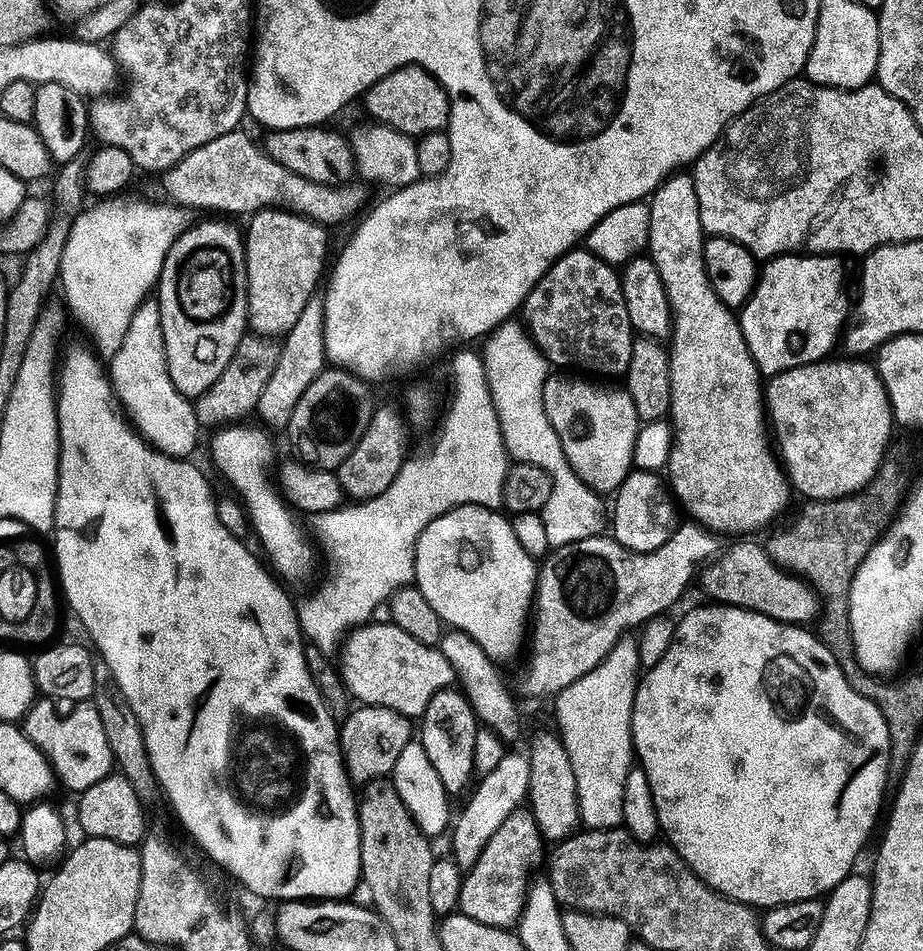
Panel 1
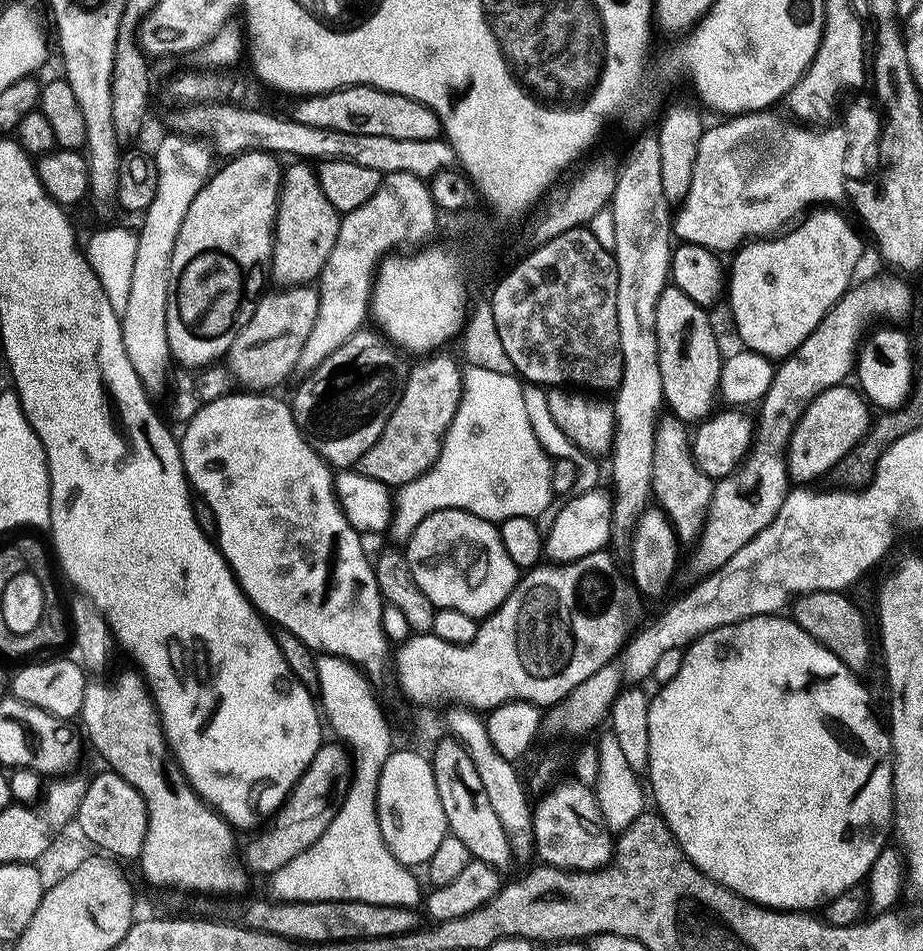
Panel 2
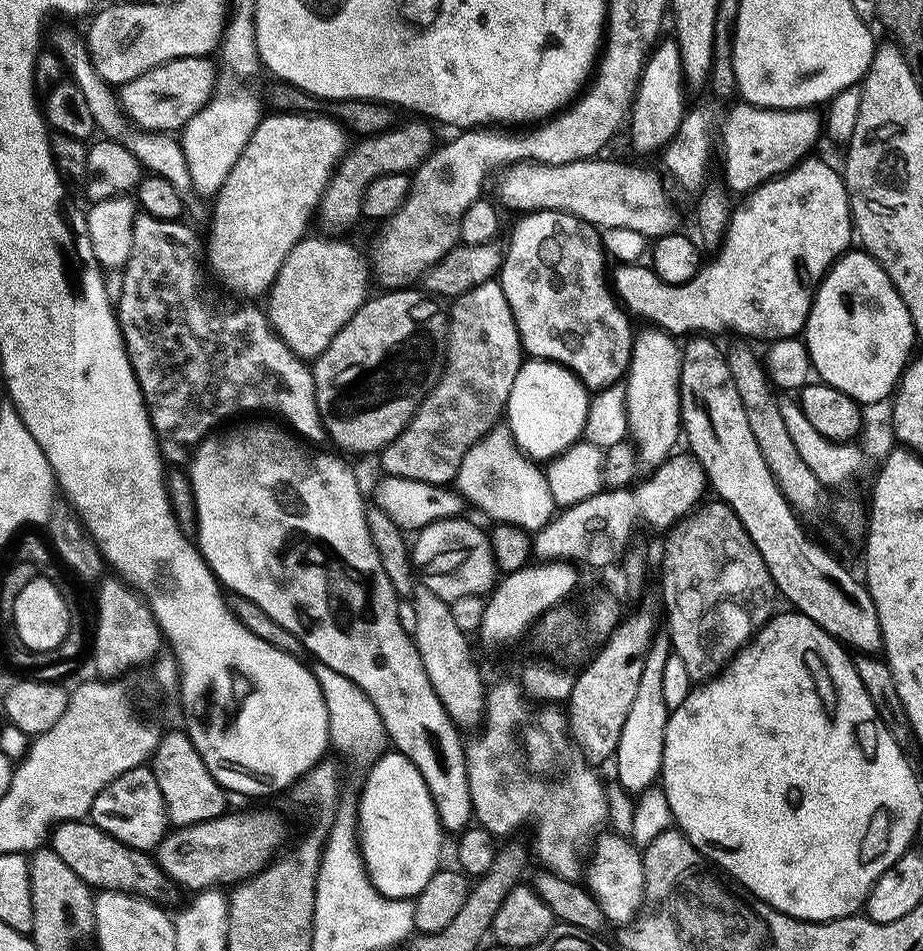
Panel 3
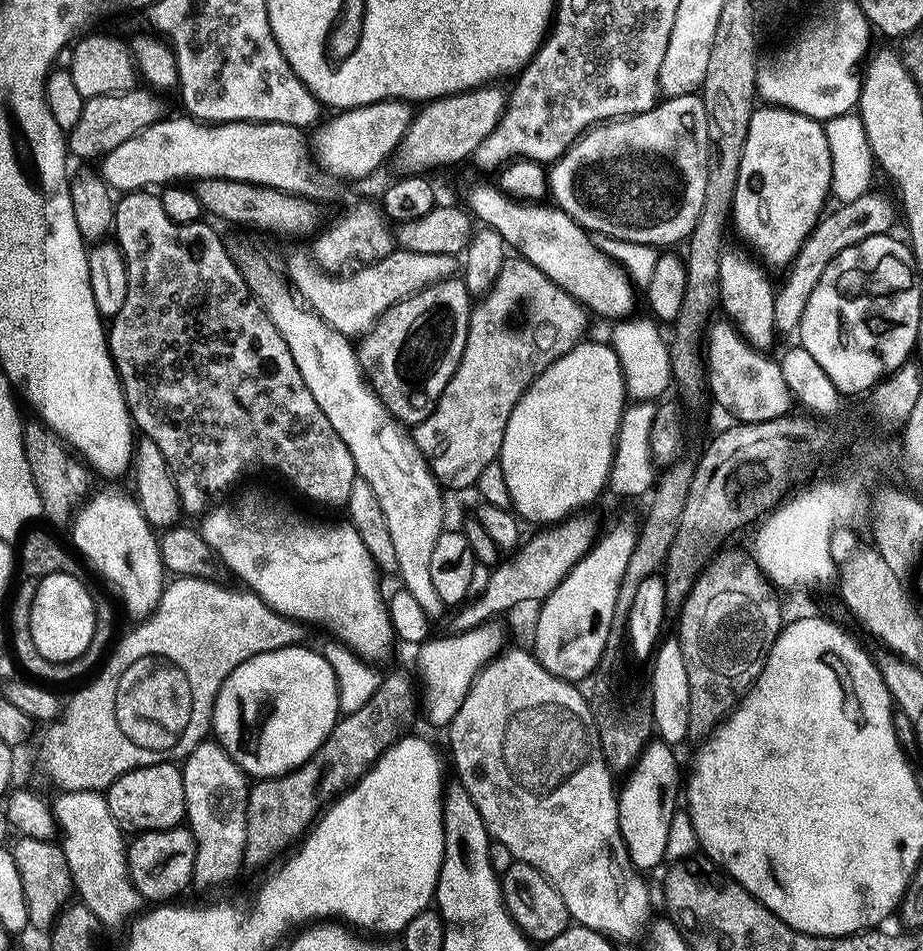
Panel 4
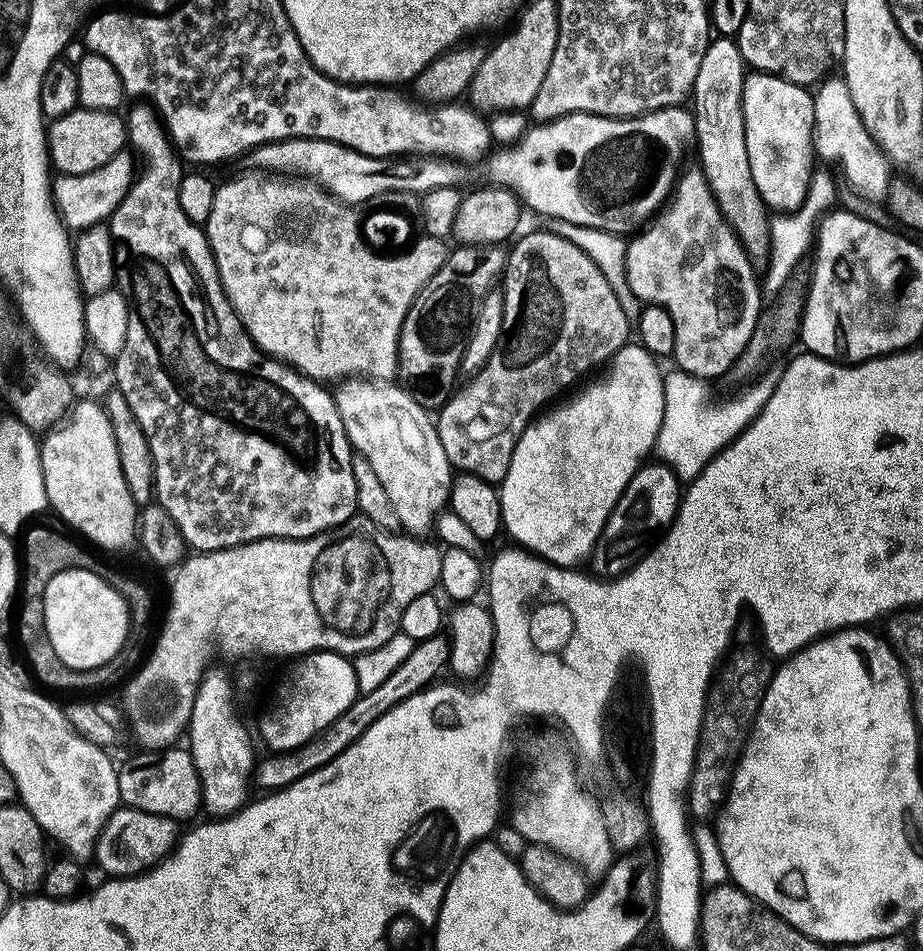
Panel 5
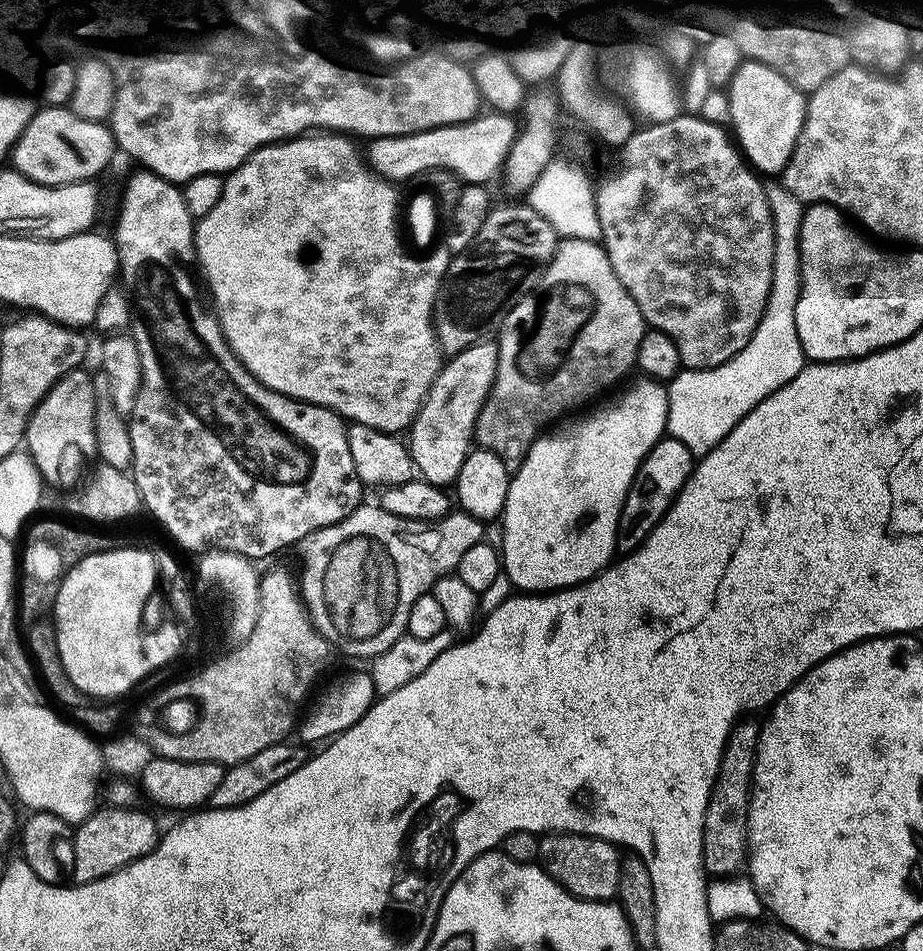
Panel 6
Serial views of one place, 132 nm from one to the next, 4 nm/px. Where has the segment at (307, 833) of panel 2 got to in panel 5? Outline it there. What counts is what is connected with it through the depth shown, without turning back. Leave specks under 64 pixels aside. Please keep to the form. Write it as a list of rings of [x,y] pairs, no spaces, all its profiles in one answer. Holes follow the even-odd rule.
[[[121,806],[116,809],[110,822],[106,822],[98,838],[94,864],[97,864],[108,878],[143,876],[172,854],[176,845],[180,843],[181,835],[181,825],[175,820]]]

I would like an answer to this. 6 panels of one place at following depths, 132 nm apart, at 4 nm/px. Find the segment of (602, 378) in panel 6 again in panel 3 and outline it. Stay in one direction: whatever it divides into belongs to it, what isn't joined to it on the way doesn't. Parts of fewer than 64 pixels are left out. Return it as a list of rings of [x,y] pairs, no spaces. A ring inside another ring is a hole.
[[[489,282],[470,290],[465,296],[457,296],[453,304],[456,305],[450,311],[446,329],[448,348],[446,344],[446,363],[443,365],[442,375],[417,410],[414,419],[408,423],[407,430],[384,449],[383,471],[387,475],[423,484],[451,485],[460,473],[468,451],[497,427],[505,415],[510,390],[514,390],[514,382],[526,362],[524,343],[520,340],[516,319],[512,317],[512,308],[506,302],[499,282]]]

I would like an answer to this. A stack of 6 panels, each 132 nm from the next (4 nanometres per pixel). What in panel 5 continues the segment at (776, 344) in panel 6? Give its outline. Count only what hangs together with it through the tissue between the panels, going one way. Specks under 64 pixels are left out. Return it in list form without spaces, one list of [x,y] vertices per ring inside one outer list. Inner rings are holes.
[[[818,174],[813,177],[808,198],[799,211],[778,214],[771,219],[771,251],[766,261],[768,268],[762,278],[762,290],[767,297],[776,298],[787,291],[800,260],[813,249],[820,221],[837,207],[837,200],[838,190],[833,178]],[[679,370],[672,372],[665,375],[667,410],[664,411],[662,429],[654,450],[657,459],[670,467],[681,483],[689,484],[700,476],[718,453],[728,448],[760,417],[777,390],[777,379],[761,377],[739,391],[738,396],[717,403],[710,394],[711,387],[705,381]]]

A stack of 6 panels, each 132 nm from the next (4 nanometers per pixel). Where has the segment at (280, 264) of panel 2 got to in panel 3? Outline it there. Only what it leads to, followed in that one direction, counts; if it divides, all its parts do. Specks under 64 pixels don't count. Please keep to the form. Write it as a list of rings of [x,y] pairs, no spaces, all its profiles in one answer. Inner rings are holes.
[[[428,122],[420,123],[424,124],[404,124],[401,128],[396,126],[387,132],[381,132],[379,136],[361,139],[359,141],[361,144],[357,148],[355,145],[349,151],[346,159],[337,168],[335,176],[333,176],[331,182],[328,184],[328,189],[324,191],[324,196],[320,199],[318,216],[321,216],[326,223],[333,224],[336,228],[348,228],[356,219],[361,219],[364,192],[373,182],[378,178],[389,176],[390,174],[412,174],[419,170],[438,148],[436,136],[432,133],[433,125]]]

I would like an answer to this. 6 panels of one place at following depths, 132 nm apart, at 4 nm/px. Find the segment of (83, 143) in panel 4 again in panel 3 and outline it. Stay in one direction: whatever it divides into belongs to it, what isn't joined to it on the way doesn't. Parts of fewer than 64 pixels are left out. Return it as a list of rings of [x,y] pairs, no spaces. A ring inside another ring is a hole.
[[[199,56],[175,60],[158,66],[142,78],[123,85],[118,97],[129,121],[146,132],[176,134],[183,130],[196,114],[207,107],[218,92],[218,75],[211,59]]]

